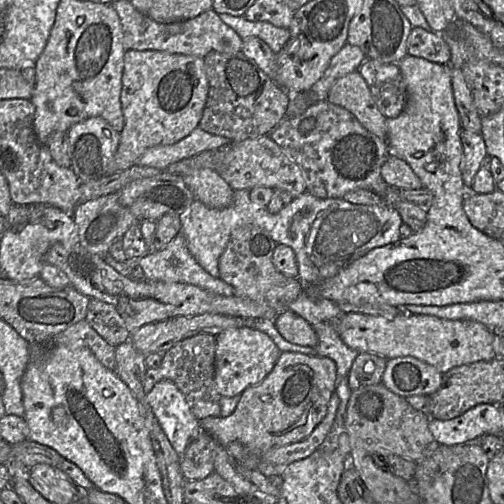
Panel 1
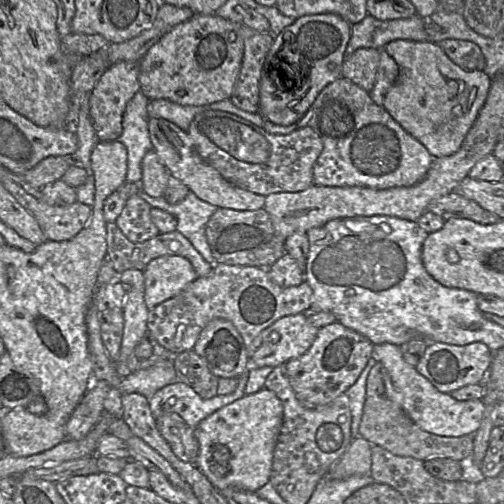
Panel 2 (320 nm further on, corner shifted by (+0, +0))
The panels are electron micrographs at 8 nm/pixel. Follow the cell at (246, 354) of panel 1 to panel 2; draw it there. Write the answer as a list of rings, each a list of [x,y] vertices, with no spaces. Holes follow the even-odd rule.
[[[305,313],[278,319],[260,333],[261,345],[250,356],[250,368],[275,368],[295,360],[312,346],[318,331]]]

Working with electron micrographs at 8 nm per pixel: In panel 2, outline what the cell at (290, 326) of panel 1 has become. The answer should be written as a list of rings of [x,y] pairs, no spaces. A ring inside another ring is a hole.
[[[390,343],[374,345],[372,357],[386,368],[394,387],[402,397],[404,411],[422,430],[446,437],[472,436],[477,432],[485,411],[482,399],[459,401],[449,393],[440,392],[415,367],[405,362],[398,345]]]

